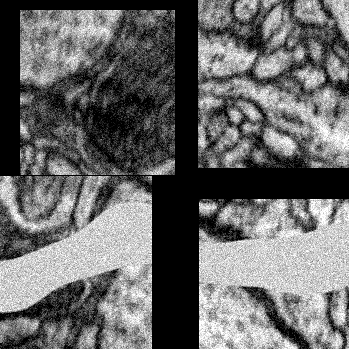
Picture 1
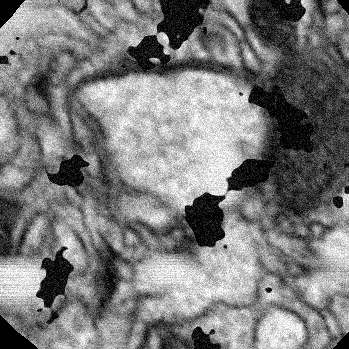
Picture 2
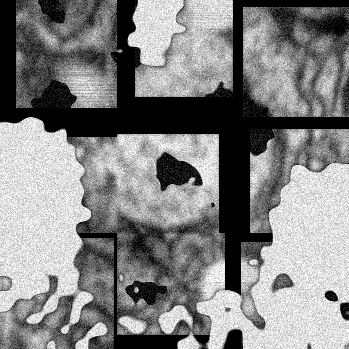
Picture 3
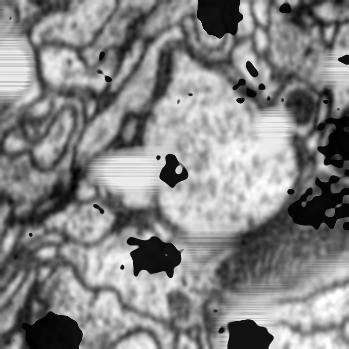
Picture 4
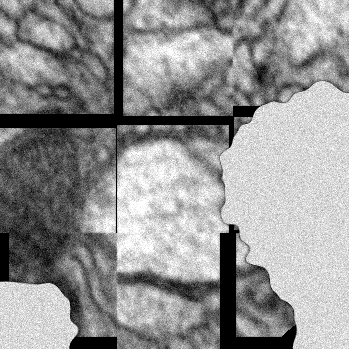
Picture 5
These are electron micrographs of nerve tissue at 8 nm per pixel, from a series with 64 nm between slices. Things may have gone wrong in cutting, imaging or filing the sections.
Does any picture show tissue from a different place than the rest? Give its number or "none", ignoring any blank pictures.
none

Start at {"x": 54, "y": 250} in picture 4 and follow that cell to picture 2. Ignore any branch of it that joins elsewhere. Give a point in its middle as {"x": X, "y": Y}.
{"x": 137, "y": 333}

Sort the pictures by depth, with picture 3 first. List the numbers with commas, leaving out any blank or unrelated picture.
3, 1, 5, 2, 4

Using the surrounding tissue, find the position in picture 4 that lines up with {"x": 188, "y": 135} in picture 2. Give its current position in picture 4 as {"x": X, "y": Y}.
{"x": 212, "y": 157}

